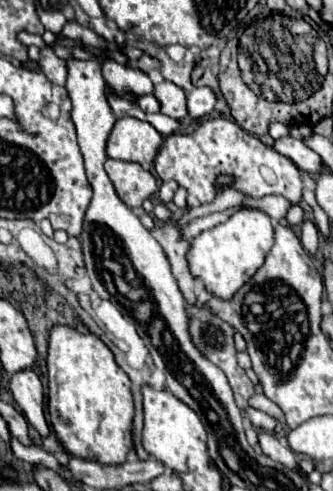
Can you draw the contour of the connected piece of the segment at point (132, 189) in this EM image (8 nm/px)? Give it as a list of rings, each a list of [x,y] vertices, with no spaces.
[[[118,159],[106,161],[106,173],[116,187],[118,197],[128,207],[140,207],[144,199],[158,191],[156,177],[140,163],[126,163]]]

